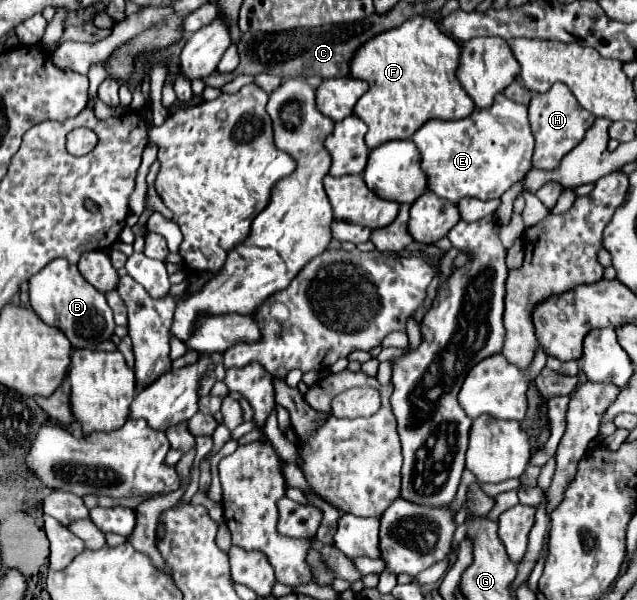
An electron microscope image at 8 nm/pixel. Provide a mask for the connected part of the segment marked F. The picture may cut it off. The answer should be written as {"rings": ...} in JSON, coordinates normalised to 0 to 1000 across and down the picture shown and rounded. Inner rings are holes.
{"rings":[[[651,27],[633,37],[626,47],[592,57],[557,87],[557,97],[551,103],[551,127],[579,137],[579,153],[557,173],[557,190],[579,210],[579,220],[573,227],[579,250],[611,233],[642,233],[670,200],[724,200],[746,183],[746,170],[717,137],[721,93],[721,73],[708,60],[692,53],[677,27]]]}

